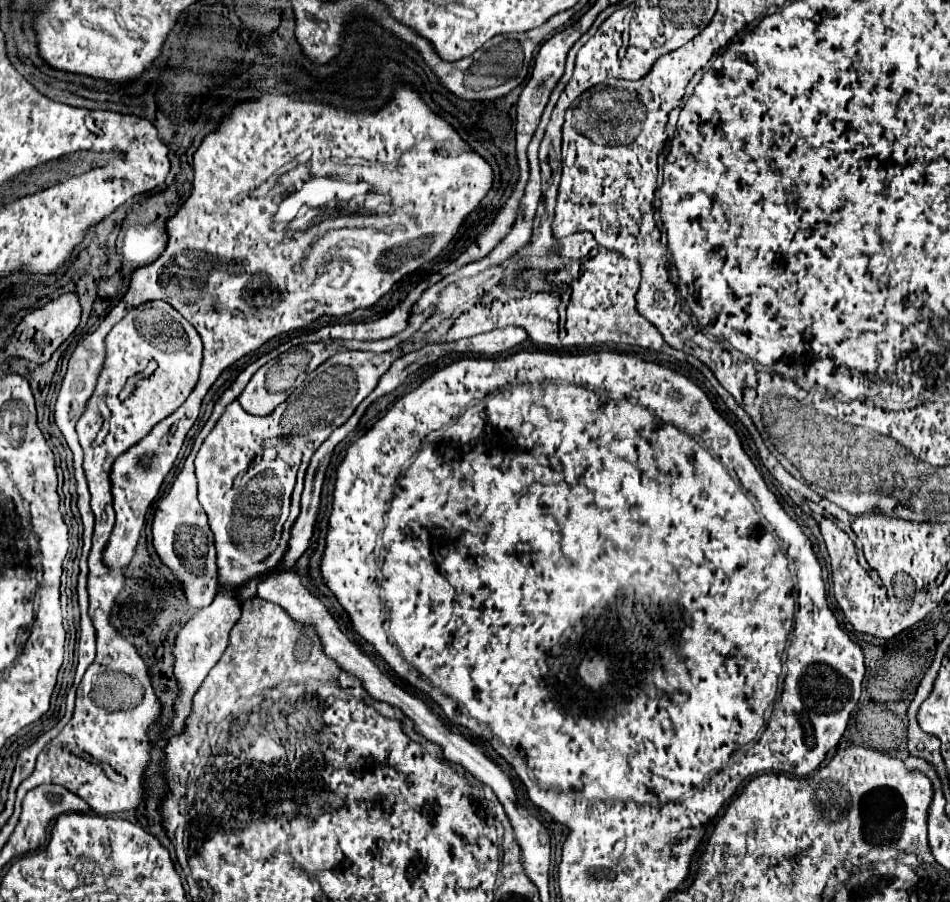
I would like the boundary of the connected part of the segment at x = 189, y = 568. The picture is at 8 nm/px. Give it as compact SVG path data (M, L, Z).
M269 352L265 355L263 355L257 361L255 361L254 363L252 363L251 365L246 367L245 371L241 371L241 373L239 373L239 377L237 377L237 379L235 379L235 381L233 381L233 383L231 383L231 387L227 387L227 389L225 389L225 393L223 393L223 395L221 395L221 397L219 397L219 401L217 401L217 403L215 403L215 409L213 409L213 413L211 413L211 417L209 417L209 421L207 421L207 423L205 423L205 427L203 427L203 431L200 431L198 436L196 437L196 439L193 443L191 452L189 454L189 459L187 459L187 463L185 463L185 467L183 467L183 469L181 469L181 473L179 473L179 475L177 475L177 479L175 479L175 483L173 483L173 487L171 487L171 491L169 491L169 495L167 495L167 497L165 497L165 499L161 499L161 501L159 501L159 505L157 505L157 511L155 511L155 519L153 519L153 545L155 545L155 549L157 549L157 553L159 553L159 557L161 557L161 561L165 561L165 565L169 565L169 567L171 567L171 569L173 569L173 573L177 573L177 579L179 579L179 581L181 581L181 583L183 583L183 589L185 589L185 595L187 595L187 601L189 601L189 605L191 605L191 607L197 607L197 609L203 609L203 607L207 607L207 605L211 605L211 603L213 603L213 599L215 599L215 597L217 597L217 591L219 591L219 571L217 571L217 563L215 563L215 547L213 547L213 533L211 533L211 529L209 529L209 525L205 525L205 511L203 511L203 509L201 509L201 503L199 503L199 501L197 501L197 479L195 476L194 459L195 459L204 439L209 434L209 431L211 431L211 429L213 429L213 427L215 427L215 423L217 423L217 421L219 421L219 417L221 417L221 415L223 415L223 411L225 411L225 407L227 407L227 405L229 405L229 403L231 403L231 401L233 401L233 399L237 399L237 397L239 397L239 395L241 395L241 391L243 391L243 389L245 389L245 385L247 385L247 383L249 383L249 379L251 379L251 377L253 377L253 373L255 373L260 367L265 365L270 360L276 358L280 354L282 354L282 353L277 353L277 355L275 355L275 353Z

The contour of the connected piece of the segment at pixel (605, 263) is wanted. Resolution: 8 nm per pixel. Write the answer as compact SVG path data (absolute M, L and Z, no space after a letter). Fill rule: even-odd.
M573 233L569 237L561 237L567 243L557 243L557 249L551 249L547 255L543 253L541 259L563 259L569 265L563 269L557 269L553 273L553 281L557 283L561 291L565 283L575 285L575 291L571 295L571 315L567 319L567 335L563 339L565 347L597 345L597 343L621 343L621 345L637 345L653 351L663 351L667 355L673 355L675 359L681 359L683 353L669 347L661 333L643 319L635 309L635 293L639 289L641 271L639 263L633 259L627 259L619 255L617 251L609 251L605 247L599 247L595 237L591 233ZM579 277L579 279L577 279ZM591 317L591 321L589 321Z

